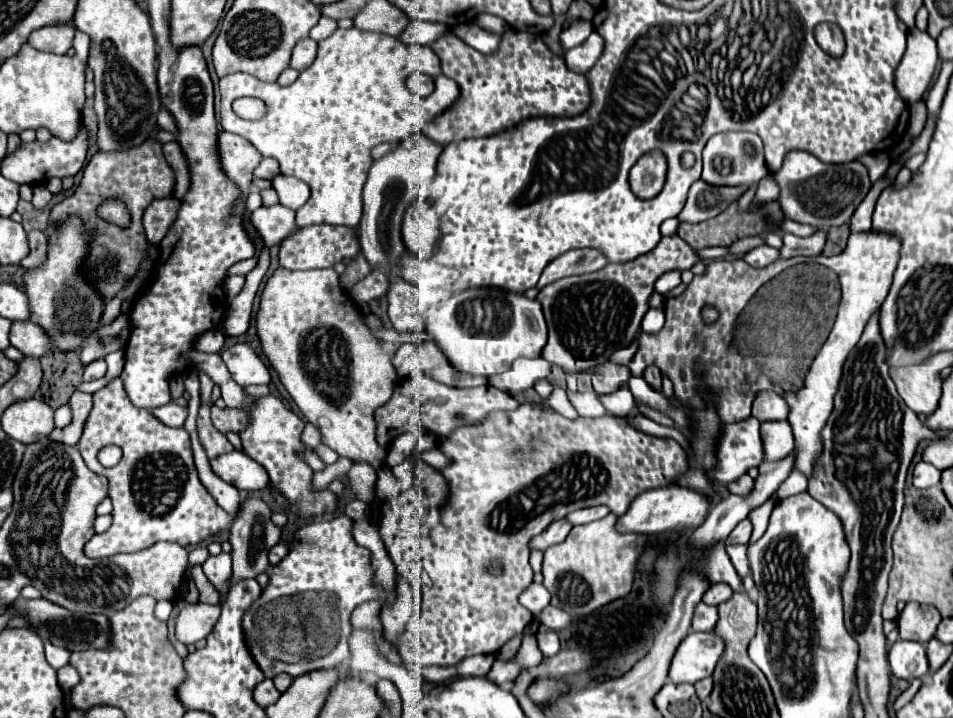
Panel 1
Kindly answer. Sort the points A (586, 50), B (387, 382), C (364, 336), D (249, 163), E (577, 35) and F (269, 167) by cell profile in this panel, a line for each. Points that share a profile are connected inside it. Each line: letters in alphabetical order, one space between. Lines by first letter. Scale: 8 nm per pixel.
A
B C
D
E
F

